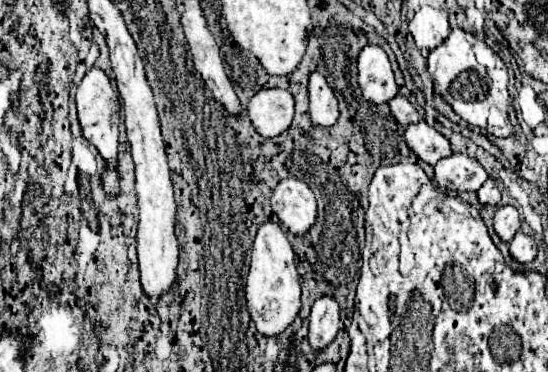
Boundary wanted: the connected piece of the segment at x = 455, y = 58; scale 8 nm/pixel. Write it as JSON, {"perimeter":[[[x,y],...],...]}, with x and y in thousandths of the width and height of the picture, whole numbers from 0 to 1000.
{"perimeter":[[[827,75],[819,102],[805,124],[786,134],[779,172],[794,242],[812,263],[830,306],[838,306],[859,339],[889,349],[889,360],[911,371],[925,371],[936,360],[936,339],[925,317],[925,177],[878,102],[841,75]]]}

